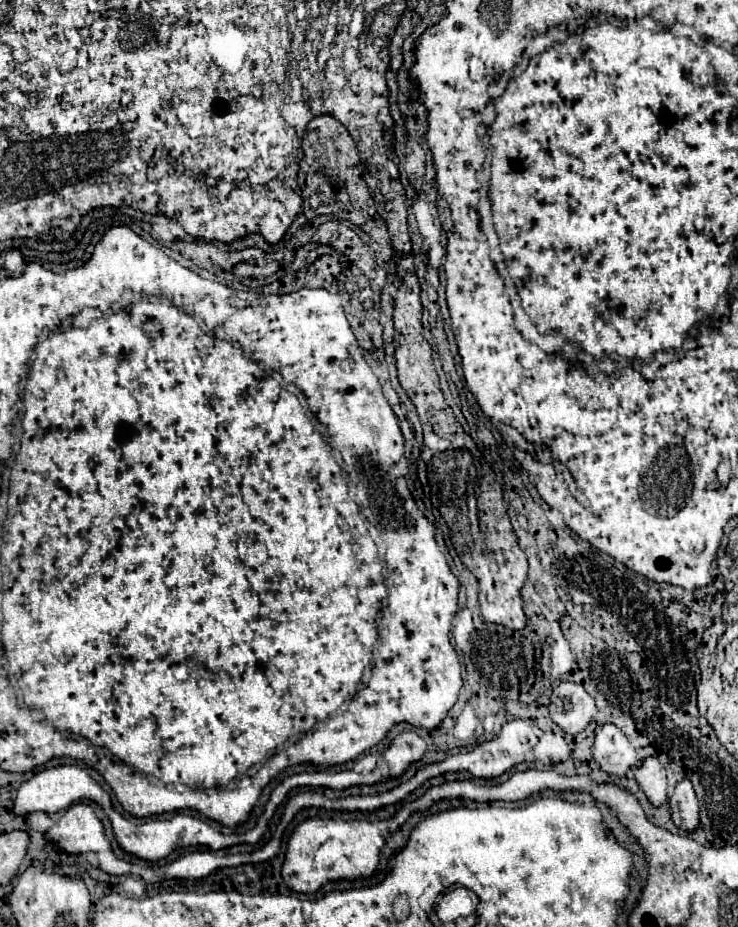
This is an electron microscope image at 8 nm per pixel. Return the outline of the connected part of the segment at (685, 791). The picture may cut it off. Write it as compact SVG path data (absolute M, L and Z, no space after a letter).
M681 780L669 798L671 818L677 828L693 832L699 826L699 802L689 780Z

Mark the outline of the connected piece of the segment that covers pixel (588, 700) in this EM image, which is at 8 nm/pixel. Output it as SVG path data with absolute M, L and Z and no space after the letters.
M561 682L551 694L551 720L559 724L567 734L579 734L597 714L595 700L585 692L581 684Z

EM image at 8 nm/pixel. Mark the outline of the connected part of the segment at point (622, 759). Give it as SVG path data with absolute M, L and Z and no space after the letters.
M605 724L597 730L593 758L603 772L619 778L625 776L629 768L641 764L635 754L635 748L615 724Z

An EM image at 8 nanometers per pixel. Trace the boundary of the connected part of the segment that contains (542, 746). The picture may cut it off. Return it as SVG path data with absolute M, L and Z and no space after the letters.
M553 732L543 734L539 744L535 746L535 758L543 764L559 764L563 760L567 760L571 754L567 742L563 742L561 738L553 740Z

